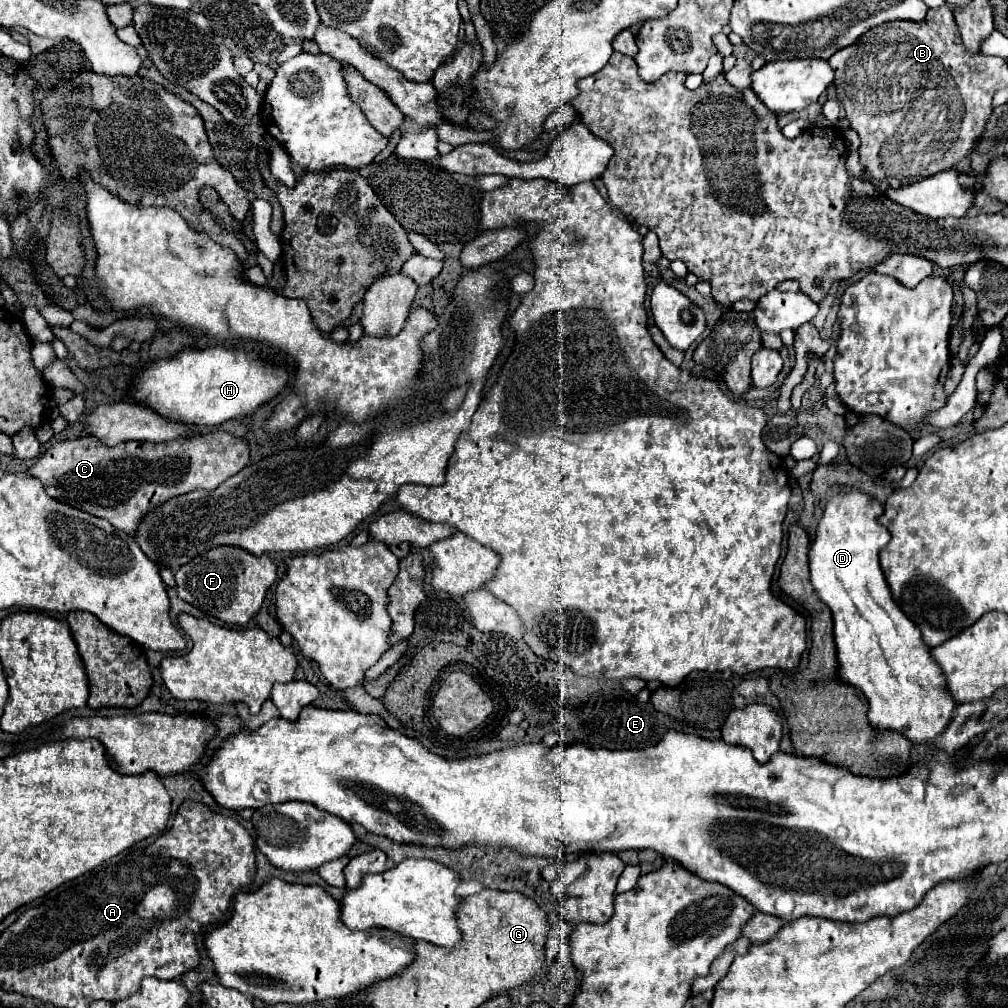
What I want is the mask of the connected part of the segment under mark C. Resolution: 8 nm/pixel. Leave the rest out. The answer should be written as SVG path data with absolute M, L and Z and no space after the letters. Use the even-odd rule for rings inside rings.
M208 431L192 437L180 437L162 443L126 441L106 447L92 435L56 441L26 471L42 481L46 493L80 511L110 521L116 529L134 535L142 513L158 507L174 495L194 489L214 489L228 477L236 475L250 461L250 447L226 433Z

